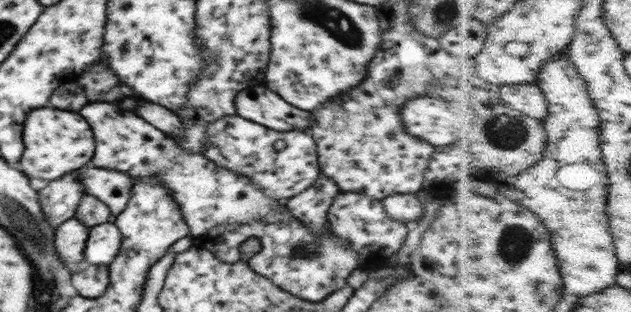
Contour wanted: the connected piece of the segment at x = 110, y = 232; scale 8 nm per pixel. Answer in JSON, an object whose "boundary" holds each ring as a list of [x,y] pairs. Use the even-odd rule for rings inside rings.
{"boundary":[[[112,221],[90,228],[85,245],[86,265],[109,265],[118,255],[122,234]]]}

